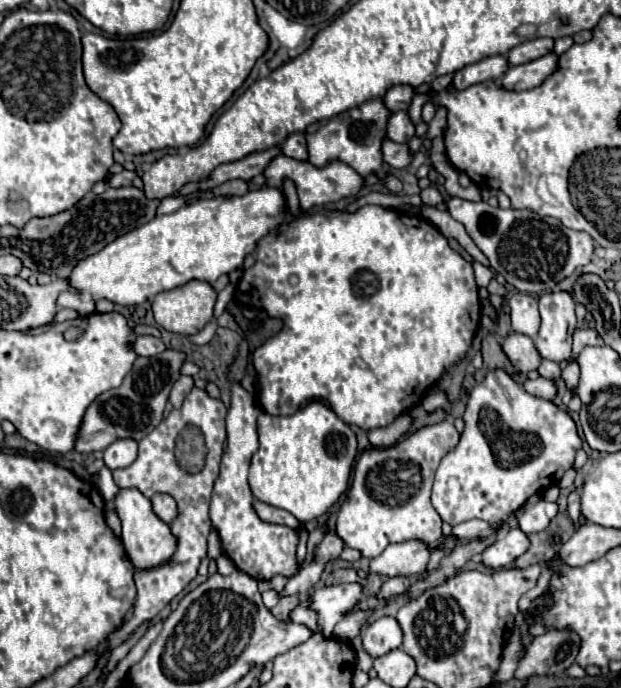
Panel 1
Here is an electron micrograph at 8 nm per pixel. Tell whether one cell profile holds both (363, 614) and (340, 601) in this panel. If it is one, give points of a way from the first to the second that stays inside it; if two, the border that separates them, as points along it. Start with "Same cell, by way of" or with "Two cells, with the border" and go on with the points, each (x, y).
Two cells, with the border (332, 636), (333, 629), (335, 629), (337, 623), (340, 623), (347, 615), (350, 615), (352, 612), (354, 612), (354, 610), (356, 610)

